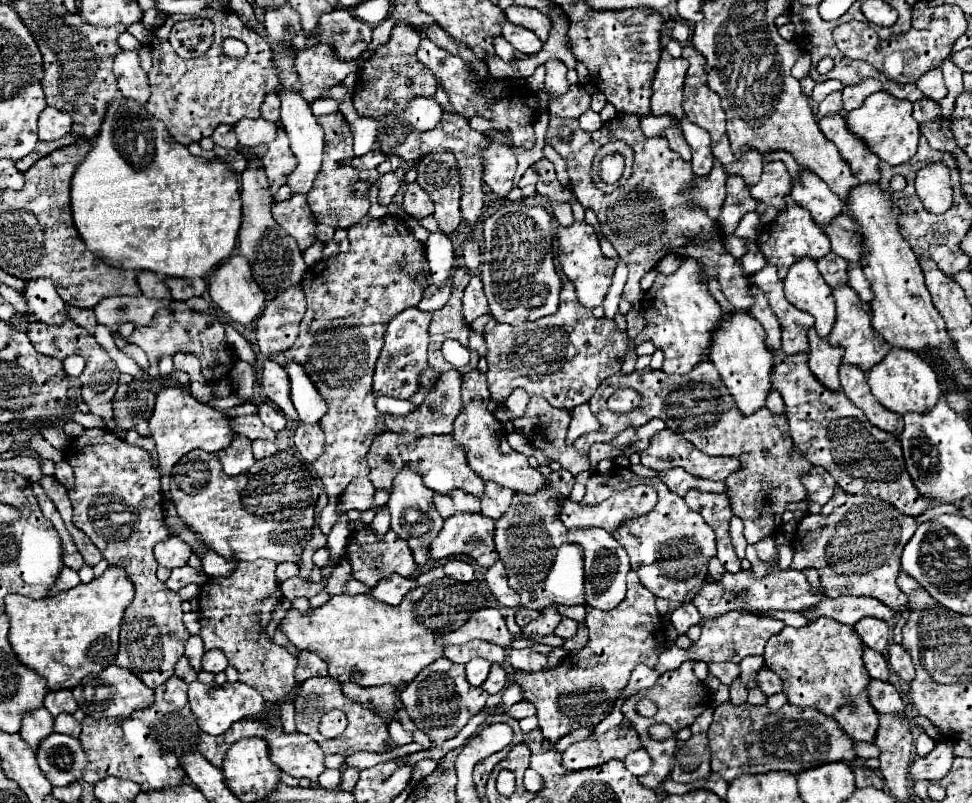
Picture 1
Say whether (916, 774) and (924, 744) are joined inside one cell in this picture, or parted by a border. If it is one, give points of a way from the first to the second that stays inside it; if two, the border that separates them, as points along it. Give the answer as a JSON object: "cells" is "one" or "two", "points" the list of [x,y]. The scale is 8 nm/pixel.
{"cells":"two","points":[[915,756],[926,756],[927,754],[929,754],[929,752],[931,752],[931,750],[933,750],[933,748],[936,746],[936,743]]}

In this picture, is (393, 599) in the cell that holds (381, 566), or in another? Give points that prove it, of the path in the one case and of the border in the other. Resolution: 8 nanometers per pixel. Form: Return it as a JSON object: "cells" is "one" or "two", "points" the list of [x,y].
{"cells":"two","points":[[370,587],[376,586],[377,582],[382,581],[383,578],[386,578],[388,577],[388,575],[394,573],[400,574],[405,578],[413,577]]}

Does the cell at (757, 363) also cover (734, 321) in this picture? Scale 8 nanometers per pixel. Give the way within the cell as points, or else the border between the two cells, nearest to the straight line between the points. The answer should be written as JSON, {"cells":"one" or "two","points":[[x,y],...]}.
{"cells":"one","points":[[749,344]]}

